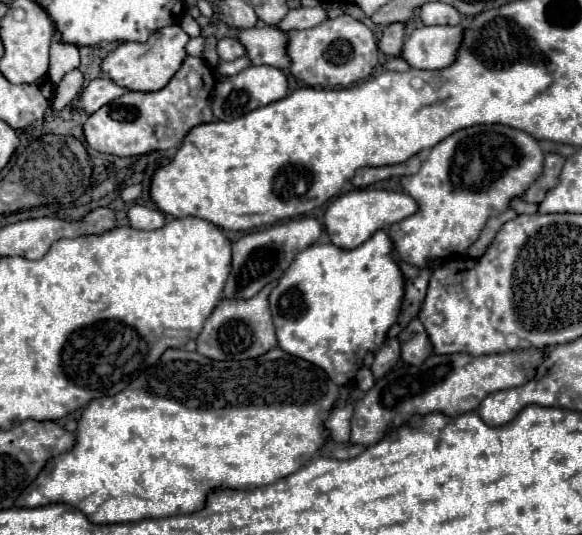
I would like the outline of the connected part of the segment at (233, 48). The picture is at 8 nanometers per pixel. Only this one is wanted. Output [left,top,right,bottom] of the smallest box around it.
[217,39,245,61]

